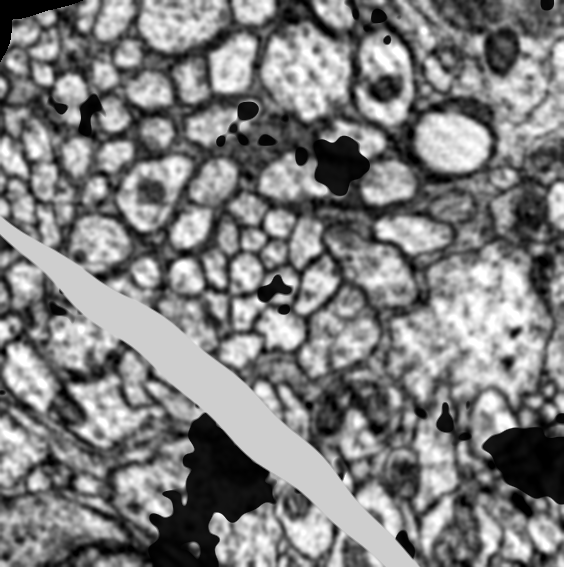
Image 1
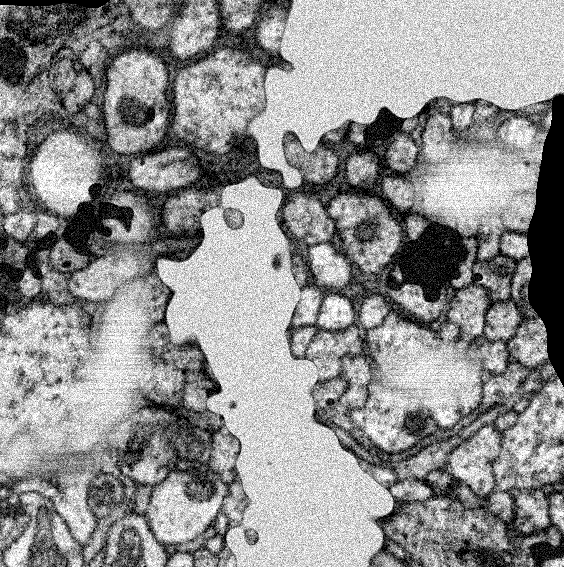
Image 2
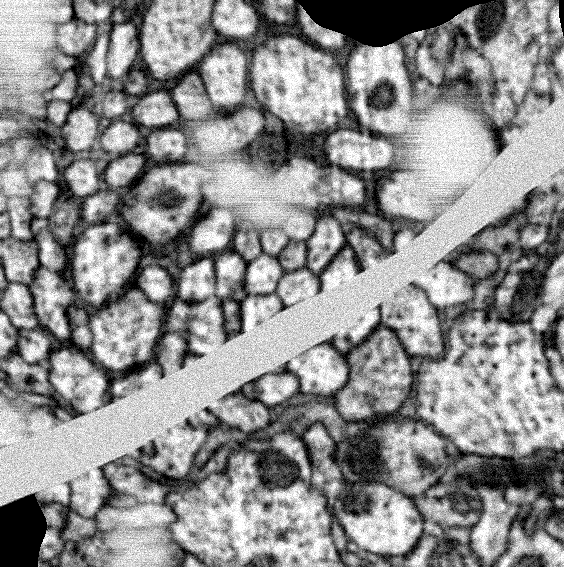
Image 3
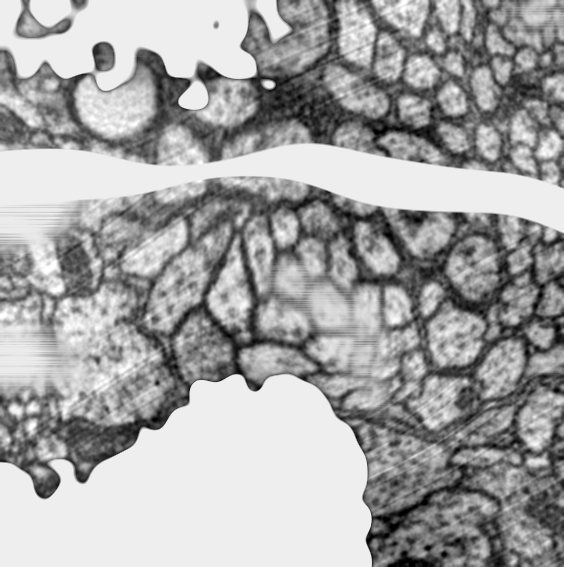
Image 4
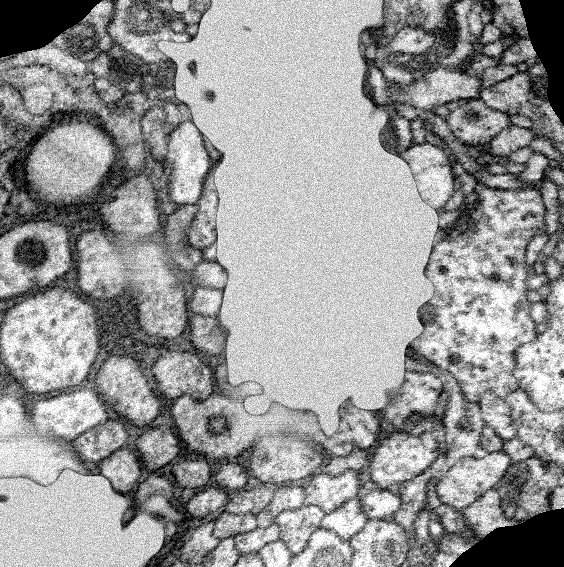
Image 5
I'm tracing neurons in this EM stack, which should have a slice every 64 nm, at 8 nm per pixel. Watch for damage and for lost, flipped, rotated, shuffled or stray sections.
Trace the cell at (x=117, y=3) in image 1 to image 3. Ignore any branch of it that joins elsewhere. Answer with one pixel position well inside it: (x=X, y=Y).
(x=123, y=48)

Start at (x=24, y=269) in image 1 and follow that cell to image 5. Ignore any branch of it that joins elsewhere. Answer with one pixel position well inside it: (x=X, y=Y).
(x=326, y=490)

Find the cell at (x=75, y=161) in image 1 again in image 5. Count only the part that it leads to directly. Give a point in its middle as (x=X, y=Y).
(x=201, y=504)

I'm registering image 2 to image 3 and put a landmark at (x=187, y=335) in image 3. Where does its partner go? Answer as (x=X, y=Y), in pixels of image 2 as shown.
(x=339, y=358)

